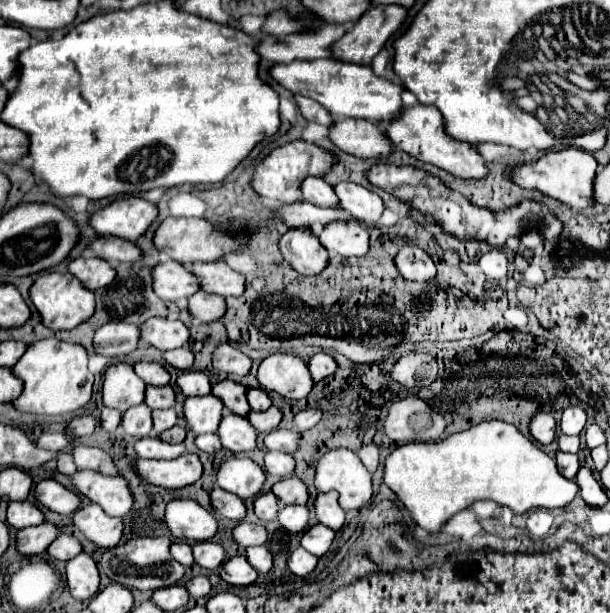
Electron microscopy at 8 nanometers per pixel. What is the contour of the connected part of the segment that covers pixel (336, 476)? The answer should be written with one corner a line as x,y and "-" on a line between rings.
333,449
317,461
315,489
319,493
337,491
339,505
345,511
361,509
373,495
371,473
349,449

